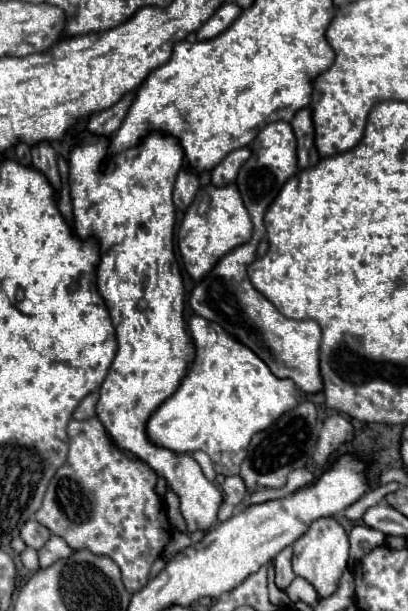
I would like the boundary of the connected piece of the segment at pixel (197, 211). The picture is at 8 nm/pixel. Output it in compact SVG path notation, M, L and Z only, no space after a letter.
M211 184L203 186L197 192L193 204L187 208L183 224L177 234L177 246L179 246L179 254L183 258L185 270L189 272L189 276L193 280L201 280L215 268L215 264L221 260L221 256L225 256L233 248L245 244L251 238L251 232L253 232L253 224L241 202L241 196L237 194L235 184L229 184L223 188L215 188Z

